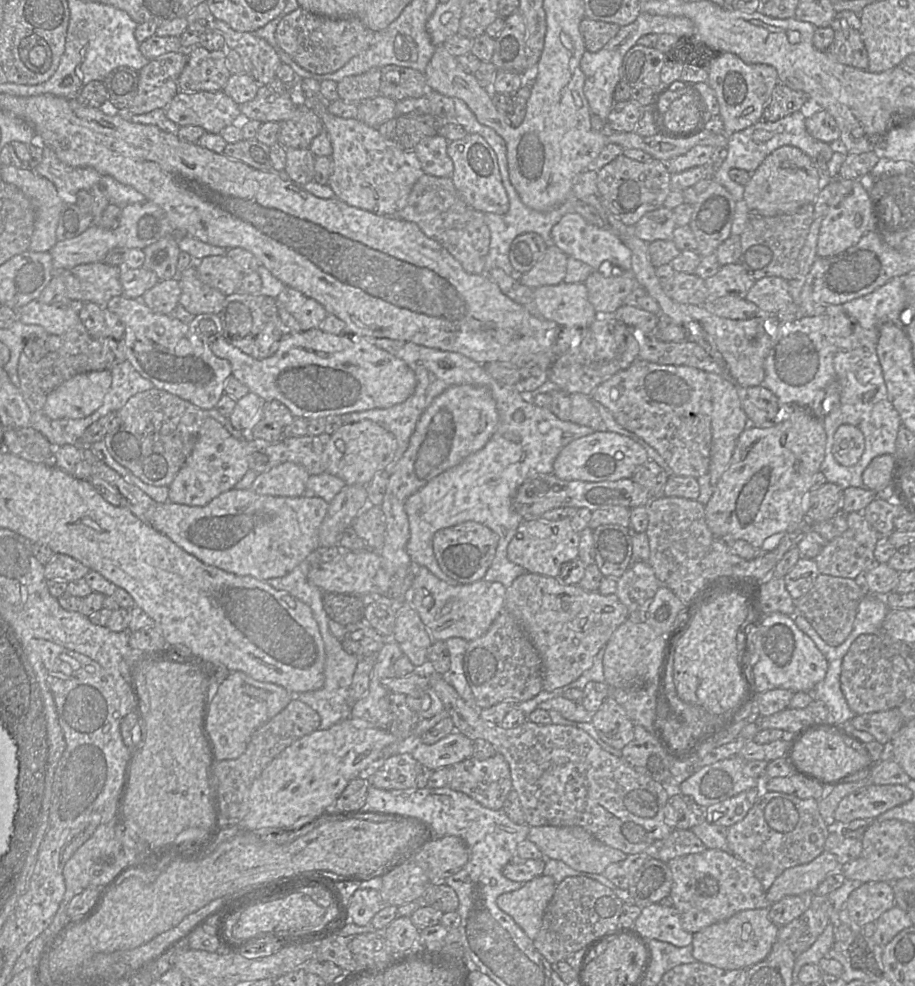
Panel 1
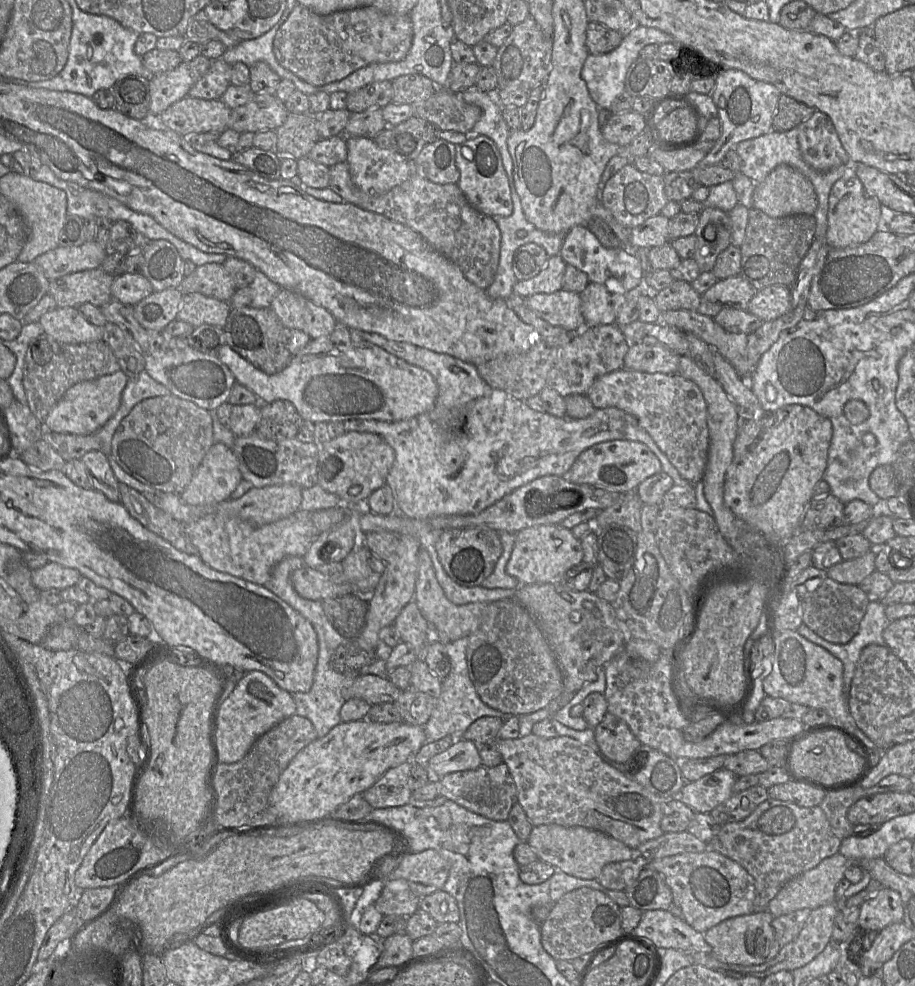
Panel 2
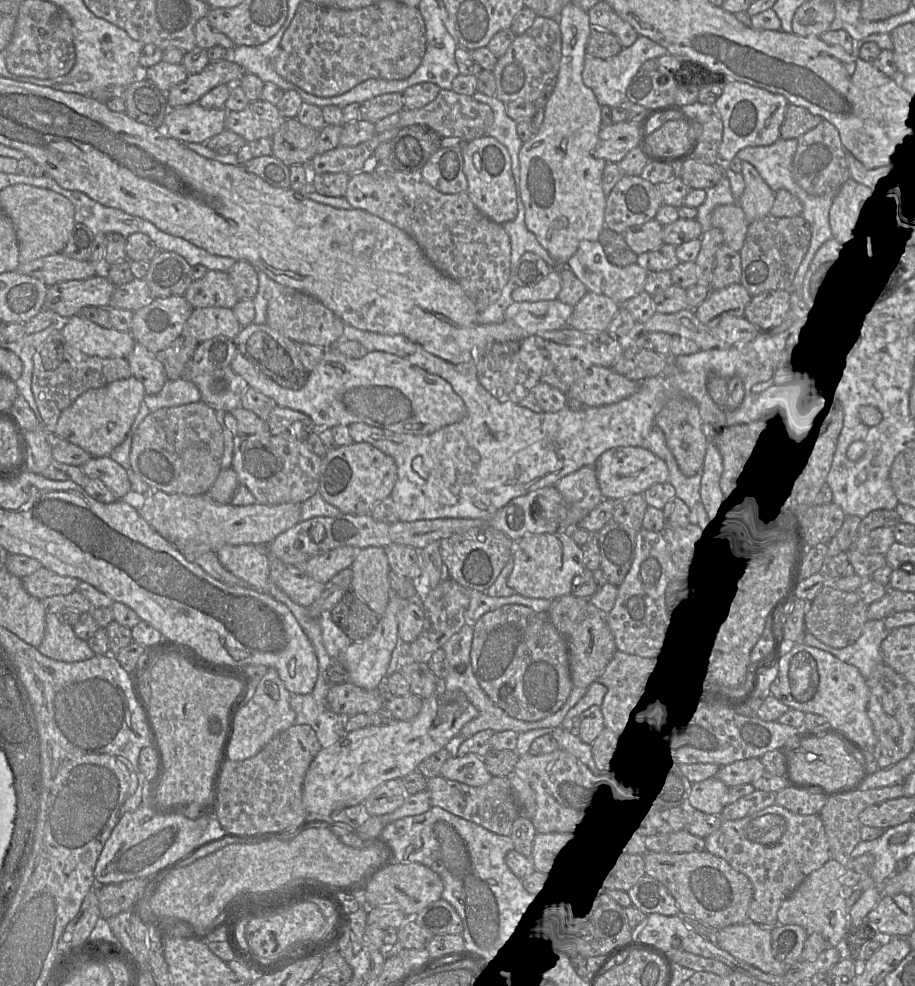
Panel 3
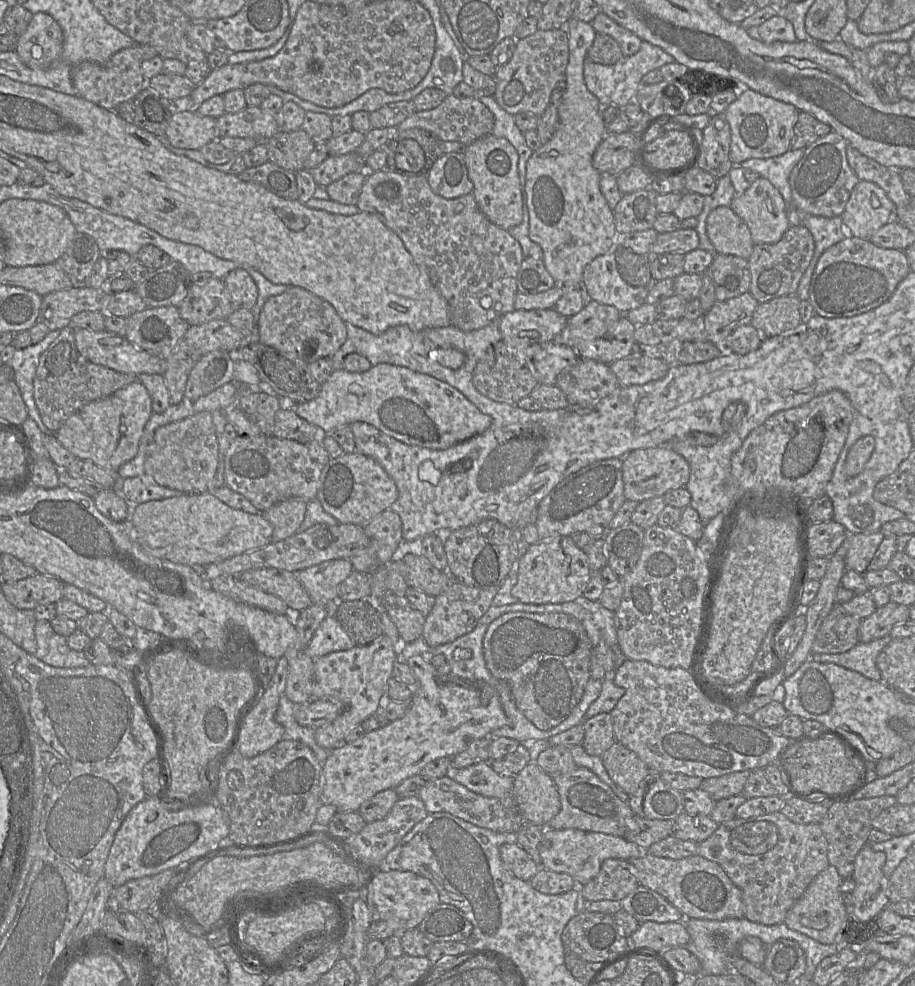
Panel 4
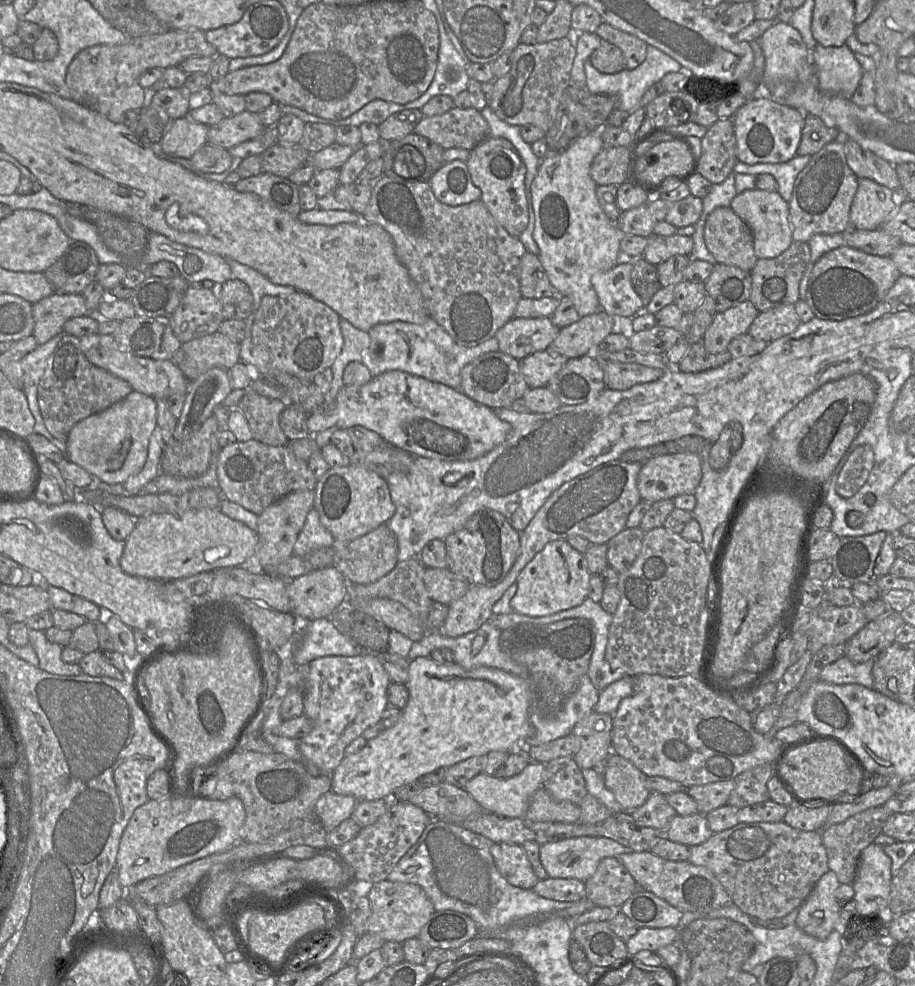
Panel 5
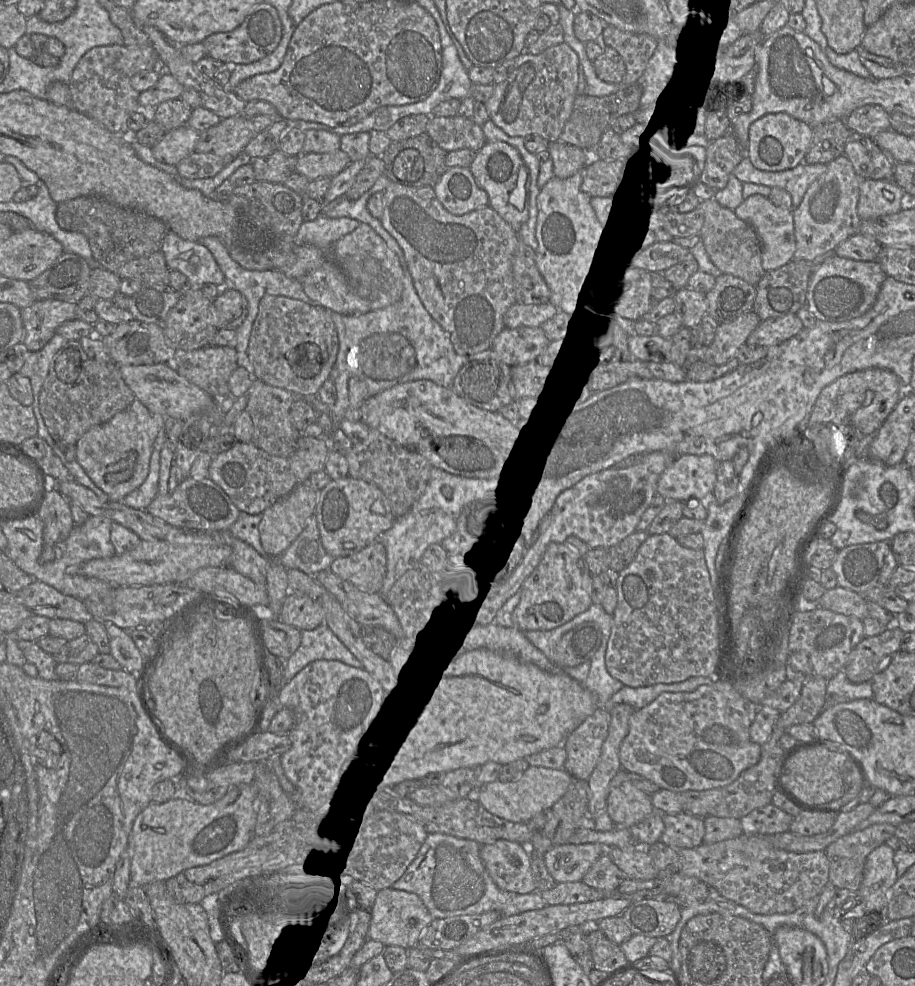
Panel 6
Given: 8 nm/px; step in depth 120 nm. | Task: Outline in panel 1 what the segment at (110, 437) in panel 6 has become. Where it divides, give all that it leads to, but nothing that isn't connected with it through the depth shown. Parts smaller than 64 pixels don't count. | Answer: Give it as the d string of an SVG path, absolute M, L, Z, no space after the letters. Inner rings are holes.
M109 369L77 374L47 396L44 413L51 419L79 419L95 412L112 382Z

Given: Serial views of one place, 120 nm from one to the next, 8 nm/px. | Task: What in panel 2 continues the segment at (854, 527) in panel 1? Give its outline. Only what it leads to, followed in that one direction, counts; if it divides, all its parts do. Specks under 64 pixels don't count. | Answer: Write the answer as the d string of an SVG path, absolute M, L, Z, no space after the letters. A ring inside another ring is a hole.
M870 550L861 557L843 560L829 567L826 570L827 576L839 583L859 585L876 570L875 558L875 553Z

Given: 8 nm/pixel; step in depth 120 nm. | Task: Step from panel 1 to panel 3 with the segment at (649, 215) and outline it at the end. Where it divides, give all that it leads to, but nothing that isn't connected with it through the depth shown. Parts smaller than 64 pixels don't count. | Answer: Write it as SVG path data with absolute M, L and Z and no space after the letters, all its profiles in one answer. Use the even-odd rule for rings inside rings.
M655 218L628 228L624 238L630 249L640 257L659 248L663 242L663 227Z

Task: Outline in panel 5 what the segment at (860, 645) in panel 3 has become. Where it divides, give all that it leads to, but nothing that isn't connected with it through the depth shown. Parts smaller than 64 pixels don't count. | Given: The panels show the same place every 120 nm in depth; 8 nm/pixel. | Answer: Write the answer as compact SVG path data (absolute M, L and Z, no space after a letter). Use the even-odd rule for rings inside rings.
M844 655L822 670L820 680L837 685L859 684L873 689L873 665L874 660L863 663L854 663Z

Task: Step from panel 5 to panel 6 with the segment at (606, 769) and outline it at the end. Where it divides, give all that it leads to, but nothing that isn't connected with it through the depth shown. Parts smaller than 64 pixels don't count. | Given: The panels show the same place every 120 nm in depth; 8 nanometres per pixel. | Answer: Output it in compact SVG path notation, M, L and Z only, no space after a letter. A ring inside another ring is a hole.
M621 769L611 780L607 800L607 813L616 826L630 828L641 822L654 811L651 795L637 788L630 779L630 773Z

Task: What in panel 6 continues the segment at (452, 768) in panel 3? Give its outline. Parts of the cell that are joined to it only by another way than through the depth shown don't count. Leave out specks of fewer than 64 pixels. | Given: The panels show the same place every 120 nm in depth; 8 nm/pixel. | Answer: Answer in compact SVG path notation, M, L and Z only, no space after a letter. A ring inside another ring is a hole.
M530 765L516 781L501 782L496 780L482 786L473 797L491 814L502 819L526 823L535 816L544 813L566 793L573 777L564 769L551 769Z

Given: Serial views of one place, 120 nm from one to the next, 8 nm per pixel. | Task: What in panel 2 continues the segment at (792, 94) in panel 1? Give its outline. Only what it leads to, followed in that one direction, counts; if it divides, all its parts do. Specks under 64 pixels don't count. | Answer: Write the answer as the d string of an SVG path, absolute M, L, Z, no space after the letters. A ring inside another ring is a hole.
M782 94L772 120L773 130L784 132L796 128L809 120L815 111L816 109Z

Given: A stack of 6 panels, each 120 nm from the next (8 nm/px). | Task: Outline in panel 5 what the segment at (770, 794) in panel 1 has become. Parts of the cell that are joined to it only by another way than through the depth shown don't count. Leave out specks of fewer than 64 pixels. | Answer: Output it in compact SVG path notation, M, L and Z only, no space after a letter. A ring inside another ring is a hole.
M785 821L780 822L739 822L732 828L723 830L718 833L712 834L712 836L704 843L691 846L690 848L690 857L689 862L697 865L703 866L709 869L715 877L719 880L727 894L729 895L732 902L740 908L744 913L758 918L760 920L771 920L776 918L783 918L794 909L799 909L799 907L805 902L814 886L818 880L829 871L828 867L828 858L826 848L822 841L821 831L803 831L796 828L793 828L785 823Z

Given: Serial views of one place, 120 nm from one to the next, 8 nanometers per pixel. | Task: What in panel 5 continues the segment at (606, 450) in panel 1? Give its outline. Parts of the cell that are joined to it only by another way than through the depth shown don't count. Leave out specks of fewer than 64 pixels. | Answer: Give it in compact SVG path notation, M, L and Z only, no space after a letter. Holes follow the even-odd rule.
M698 453L665 454L642 464L637 488L643 500L656 502L681 494L694 494L701 479L701 458Z

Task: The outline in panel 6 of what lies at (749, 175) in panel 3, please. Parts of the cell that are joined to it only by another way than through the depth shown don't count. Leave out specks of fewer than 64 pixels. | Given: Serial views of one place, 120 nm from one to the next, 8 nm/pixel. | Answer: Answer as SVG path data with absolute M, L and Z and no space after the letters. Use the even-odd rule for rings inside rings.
M753 194L744 198L734 209L735 215L748 223L756 232L762 245L762 267L765 271L775 270L793 259L796 251L794 219L791 209L783 209L774 205L768 197Z

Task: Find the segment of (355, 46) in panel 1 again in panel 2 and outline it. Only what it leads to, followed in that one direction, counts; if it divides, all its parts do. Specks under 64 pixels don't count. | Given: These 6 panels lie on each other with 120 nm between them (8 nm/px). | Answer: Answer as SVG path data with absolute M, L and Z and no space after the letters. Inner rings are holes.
M297 3L277 31L273 50L284 68L311 85L323 86L370 64L403 60L412 41L413 25L409 15L386 13L375 7L320 15Z

